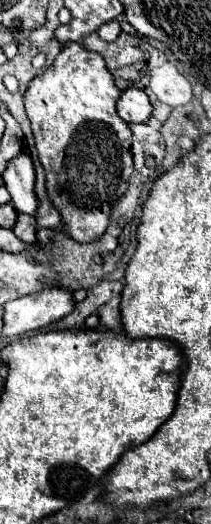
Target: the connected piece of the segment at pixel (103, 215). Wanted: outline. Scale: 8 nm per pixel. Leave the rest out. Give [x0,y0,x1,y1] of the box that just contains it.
[25,42,133,242]

